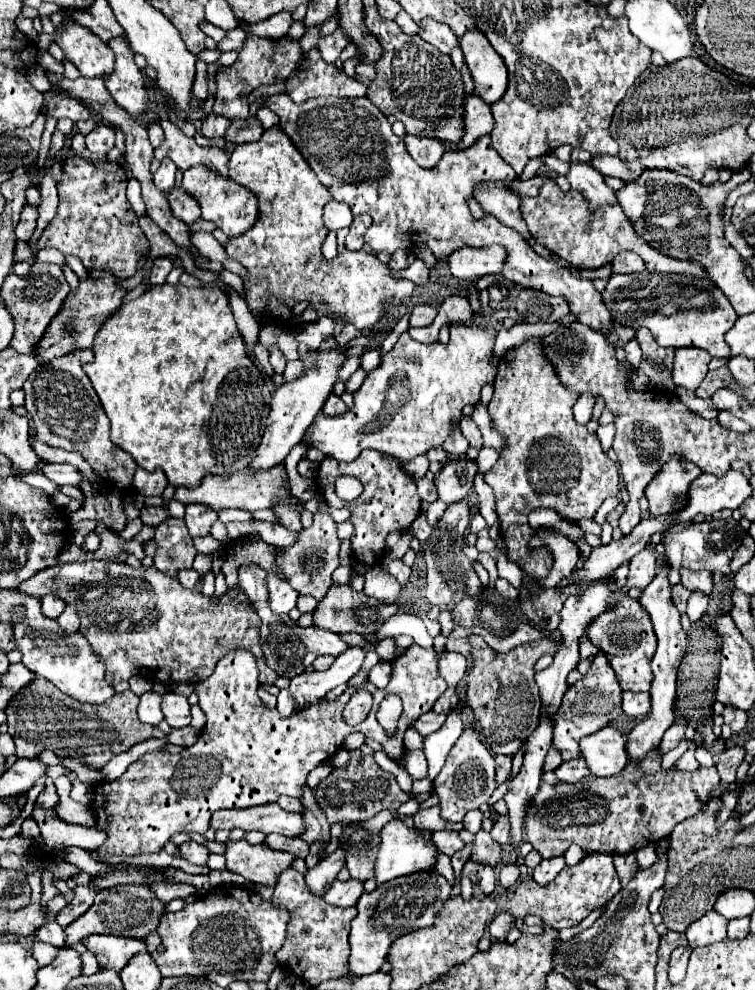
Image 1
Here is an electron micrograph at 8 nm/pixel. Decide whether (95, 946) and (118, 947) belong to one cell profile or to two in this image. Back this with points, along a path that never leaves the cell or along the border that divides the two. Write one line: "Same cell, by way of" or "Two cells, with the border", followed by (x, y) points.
Same cell, by way of (106, 943)

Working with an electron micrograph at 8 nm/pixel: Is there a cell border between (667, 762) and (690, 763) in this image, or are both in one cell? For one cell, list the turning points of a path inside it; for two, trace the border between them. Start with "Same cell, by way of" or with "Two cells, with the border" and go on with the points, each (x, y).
Two cells, with the border (679, 761), (679, 758), (681, 758), (681, 756), (685, 754), (685, 752), (688, 750), (689, 745)

